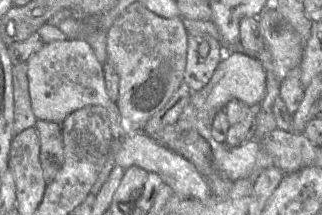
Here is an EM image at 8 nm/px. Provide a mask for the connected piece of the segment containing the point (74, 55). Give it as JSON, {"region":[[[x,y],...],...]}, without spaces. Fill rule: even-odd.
{"region":[[[83,37],[46,43],[27,63],[31,107],[37,119],[61,124],[78,109],[87,105],[100,105],[107,110],[113,139],[122,140],[131,133],[117,105],[108,97],[103,67]]]}

